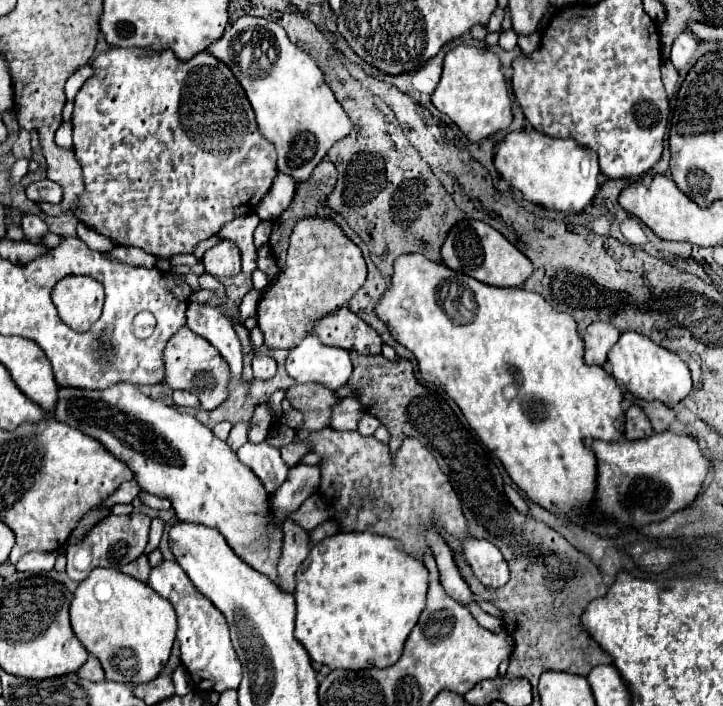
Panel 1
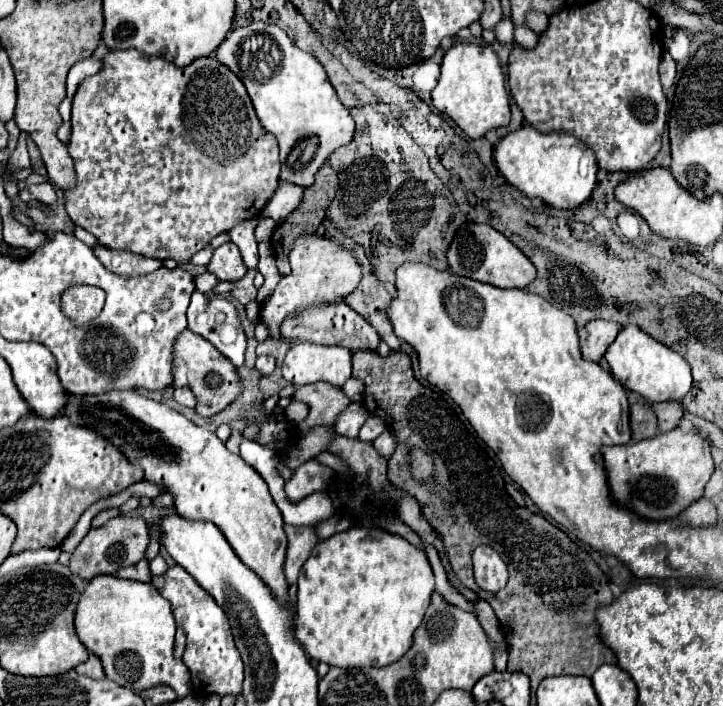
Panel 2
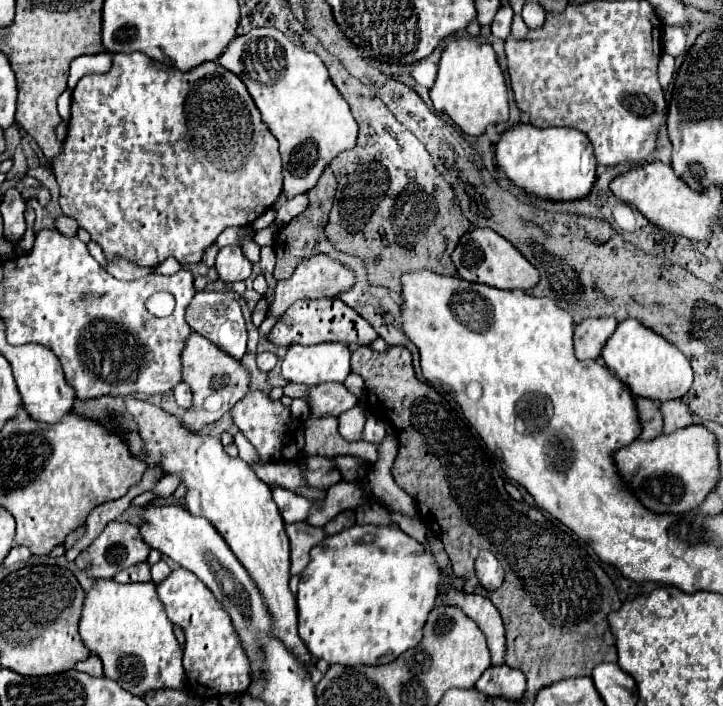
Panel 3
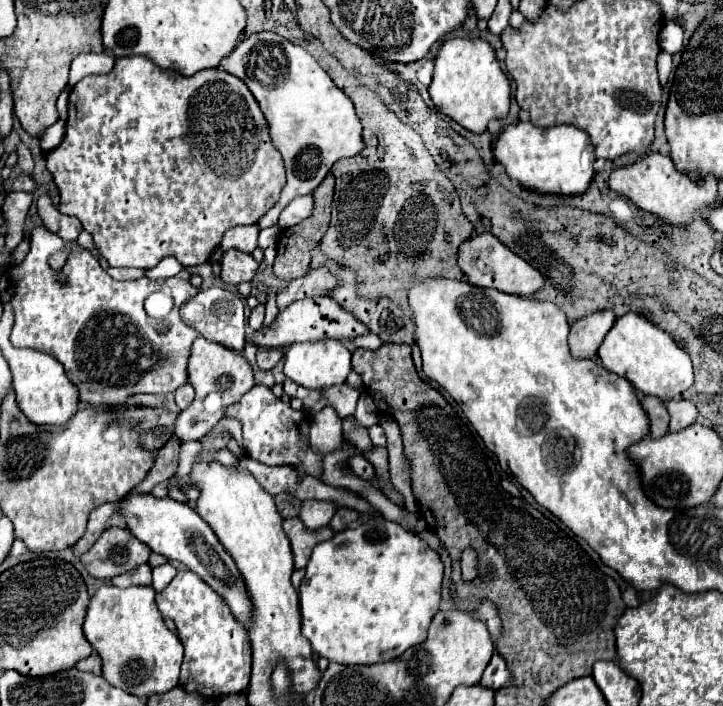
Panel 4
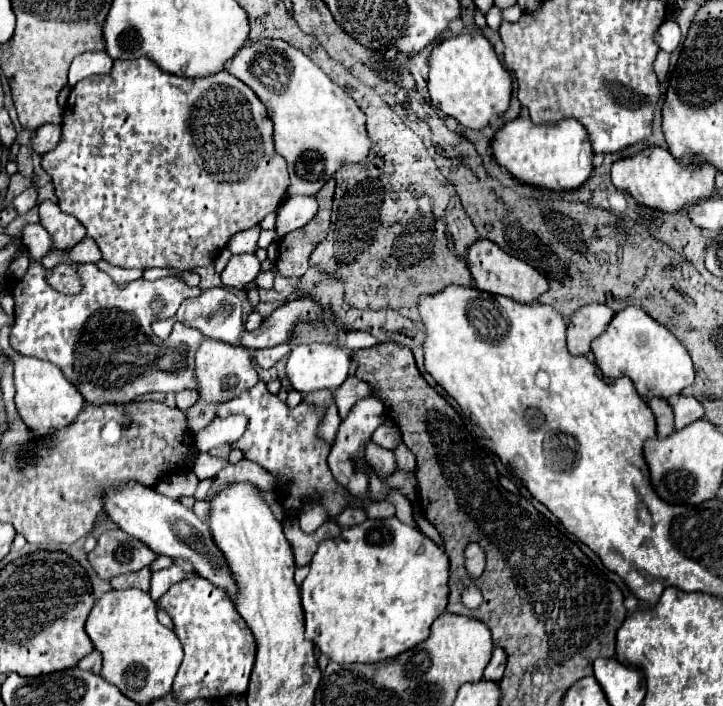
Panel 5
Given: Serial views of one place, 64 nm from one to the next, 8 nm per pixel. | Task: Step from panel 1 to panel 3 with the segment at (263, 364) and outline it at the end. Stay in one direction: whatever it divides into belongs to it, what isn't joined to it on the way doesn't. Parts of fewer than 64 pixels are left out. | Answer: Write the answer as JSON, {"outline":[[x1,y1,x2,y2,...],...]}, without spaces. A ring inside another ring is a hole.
{"outline":[[262,352,262,354,258,354,258,368,260,368,262,372,270,372,270,370,276,366,276,362,278,362,278,358,276,358,276,354,272,354,272,352]]}

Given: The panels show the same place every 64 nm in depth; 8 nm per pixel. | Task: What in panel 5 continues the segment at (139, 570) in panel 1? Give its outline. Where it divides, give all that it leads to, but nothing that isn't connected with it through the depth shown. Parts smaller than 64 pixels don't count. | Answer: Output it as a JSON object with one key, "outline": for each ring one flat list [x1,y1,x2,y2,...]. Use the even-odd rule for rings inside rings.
{"outline":[[142,568,138,572,130,572,130,574,122,574,110,580,114,590,124,590,124,588,140,588,144,592,148,592,150,588,150,568]]}

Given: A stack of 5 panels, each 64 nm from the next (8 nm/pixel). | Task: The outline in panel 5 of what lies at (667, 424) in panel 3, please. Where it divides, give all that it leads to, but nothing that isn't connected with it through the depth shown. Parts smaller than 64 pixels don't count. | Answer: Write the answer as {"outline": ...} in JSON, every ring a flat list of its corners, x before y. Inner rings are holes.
{"outline":[[678,396,672,402,672,408,674,408,674,418,676,418,676,430,704,418,704,404,702,400,694,396]]}

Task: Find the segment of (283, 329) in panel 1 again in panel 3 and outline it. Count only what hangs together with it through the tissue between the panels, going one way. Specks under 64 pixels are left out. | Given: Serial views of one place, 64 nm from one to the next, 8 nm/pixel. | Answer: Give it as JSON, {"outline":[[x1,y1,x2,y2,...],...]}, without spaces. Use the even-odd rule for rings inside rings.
{"outline":[[316,254,304,262,300,262,300,266,296,268,296,272,292,274,292,278,288,280,280,280,276,284,276,296,274,296,274,304,270,306,270,310,276,314,276,318,280,318,296,300,310,300,310,298,334,298,340,292,348,290,354,284,354,274,344,268,342,264,338,264,336,260]]}

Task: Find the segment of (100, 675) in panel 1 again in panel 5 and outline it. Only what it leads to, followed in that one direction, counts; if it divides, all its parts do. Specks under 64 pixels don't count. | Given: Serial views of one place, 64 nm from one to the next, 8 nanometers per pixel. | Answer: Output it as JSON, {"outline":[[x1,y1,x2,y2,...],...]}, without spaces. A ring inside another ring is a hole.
{"outline":[[98,650,90,652,86,658,82,658,82,660,78,662,78,668,82,668,82,670,90,670,90,672,98,674,100,668,102,668,102,656,100,656,100,652,98,652]]}

